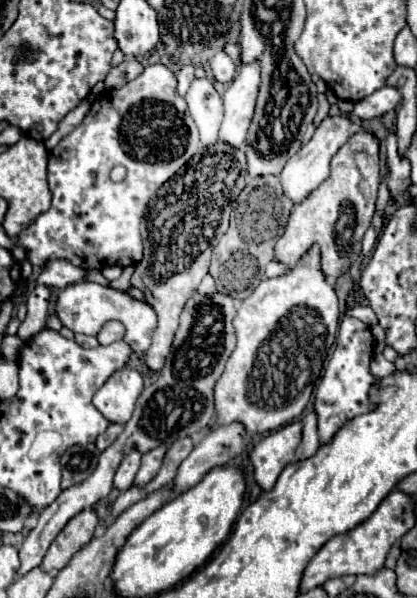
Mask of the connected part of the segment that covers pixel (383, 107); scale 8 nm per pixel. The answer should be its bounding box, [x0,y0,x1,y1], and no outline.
[353,86,401,120]

